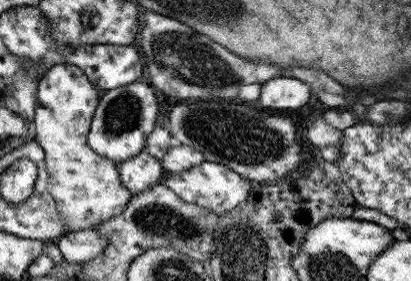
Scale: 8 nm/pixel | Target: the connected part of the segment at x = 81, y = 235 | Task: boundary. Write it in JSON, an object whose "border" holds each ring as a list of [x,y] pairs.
{"border":[[[96,229],[68,232],[57,240],[58,249],[65,261],[83,263],[99,256],[107,246],[107,237],[99,235]]]}

